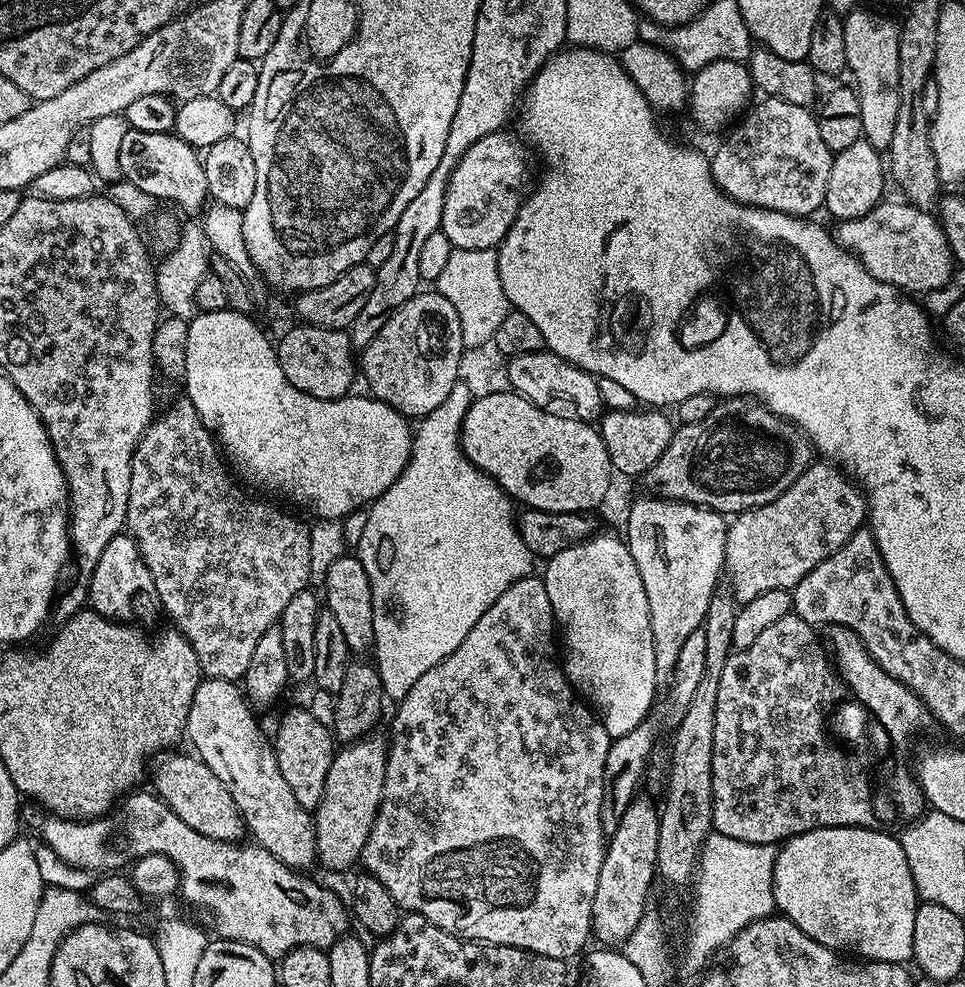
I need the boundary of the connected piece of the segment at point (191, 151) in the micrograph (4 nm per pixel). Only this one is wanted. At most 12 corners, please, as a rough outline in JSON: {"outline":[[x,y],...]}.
{"outline":[[129,130],[123,179],[153,201],[199,213],[201,153],[172,132]]}

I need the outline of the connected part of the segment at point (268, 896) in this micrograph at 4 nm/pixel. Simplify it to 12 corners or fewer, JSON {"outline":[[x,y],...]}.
{"outline":[[151,791],[49,815],[65,864],[162,854],[217,937],[283,958],[332,947],[350,912],[255,842],[208,838]]}

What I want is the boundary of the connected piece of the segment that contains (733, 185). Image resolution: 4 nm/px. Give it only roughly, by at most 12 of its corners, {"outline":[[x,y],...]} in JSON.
{"outline":[[773,96],[711,153],[752,208],[811,217],[834,153],[808,108]]}

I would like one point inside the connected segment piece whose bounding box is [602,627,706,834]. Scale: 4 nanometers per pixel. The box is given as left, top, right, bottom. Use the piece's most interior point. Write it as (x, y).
(625, 761)

